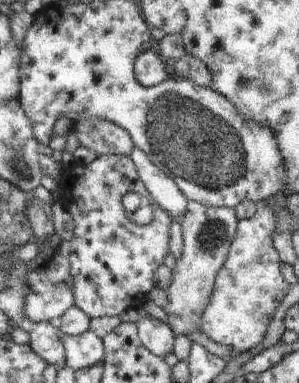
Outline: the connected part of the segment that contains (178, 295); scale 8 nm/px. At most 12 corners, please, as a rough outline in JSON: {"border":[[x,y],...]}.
{"border":[[188,201],[165,312],[213,356],[229,348],[200,331],[236,213]]}

